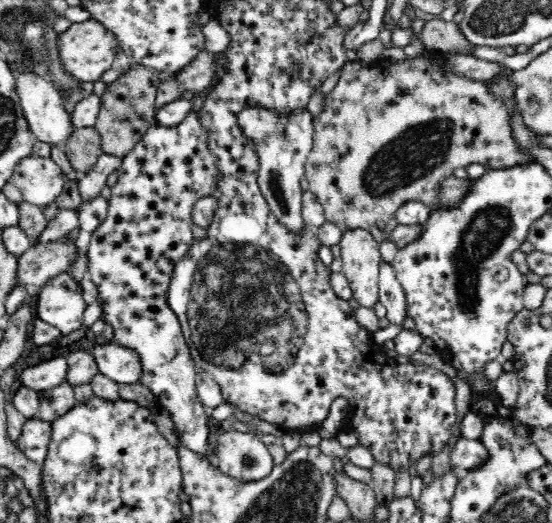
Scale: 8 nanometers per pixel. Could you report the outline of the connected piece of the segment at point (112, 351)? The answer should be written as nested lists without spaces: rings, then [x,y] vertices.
[[[111,342],[92,350],[99,372],[117,383],[138,383],[143,373],[140,357],[130,347]]]

